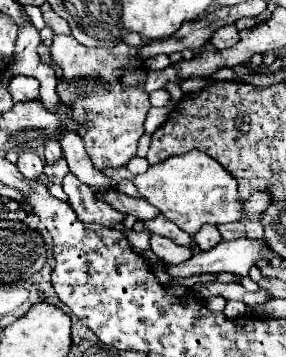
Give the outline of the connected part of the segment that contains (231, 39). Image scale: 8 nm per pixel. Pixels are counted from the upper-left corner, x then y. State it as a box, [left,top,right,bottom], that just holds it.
[210,26,240,50]

